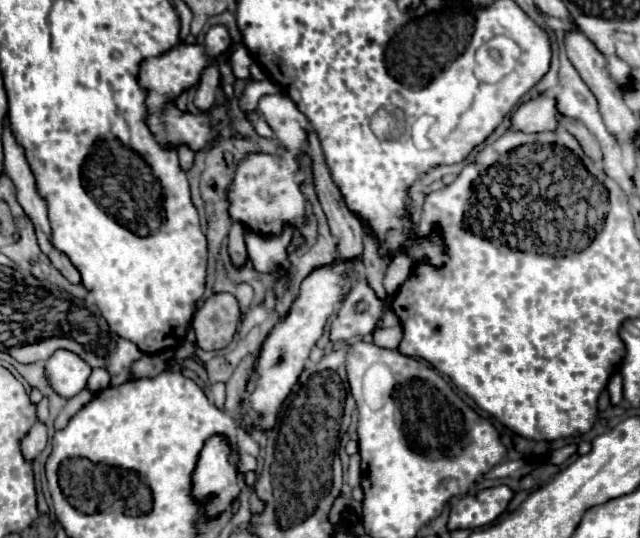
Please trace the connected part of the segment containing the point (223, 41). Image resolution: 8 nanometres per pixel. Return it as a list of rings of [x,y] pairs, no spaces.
[[[222,24],[212,26],[212,28],[206,32],[204,46],[206,46],[208,56],[210,56],[212,60],[216,60],[216,56],[220,56],[222,52],[226,52],[228,46],[230,46],[230,34],[228,34],[228,28],[222,26]]]

